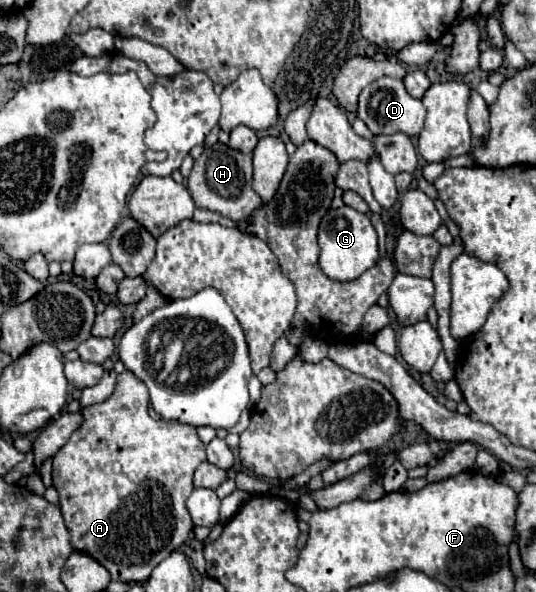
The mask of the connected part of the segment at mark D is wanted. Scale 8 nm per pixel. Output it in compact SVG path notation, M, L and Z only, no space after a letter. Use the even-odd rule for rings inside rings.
M381 77L367 85L359 95L357 105L357 119L361 119L373 135L385 135L385 133L405 133L407 137L419 135L425 121L425 107L419 99L413 99L407 91L401 79Z

